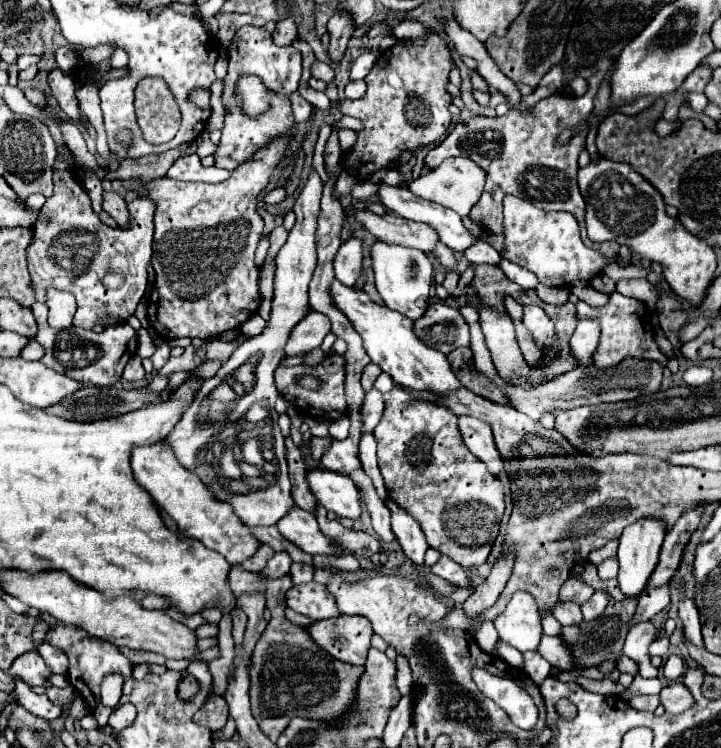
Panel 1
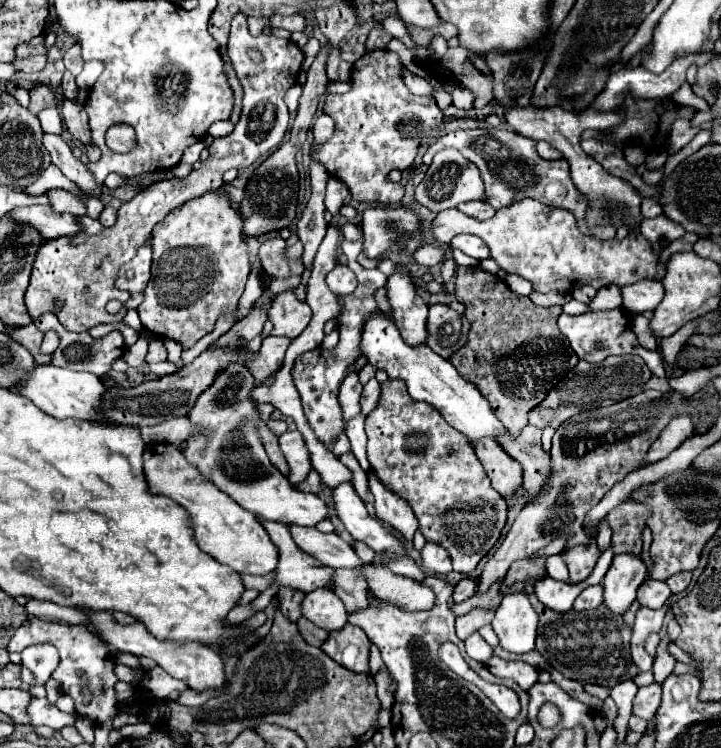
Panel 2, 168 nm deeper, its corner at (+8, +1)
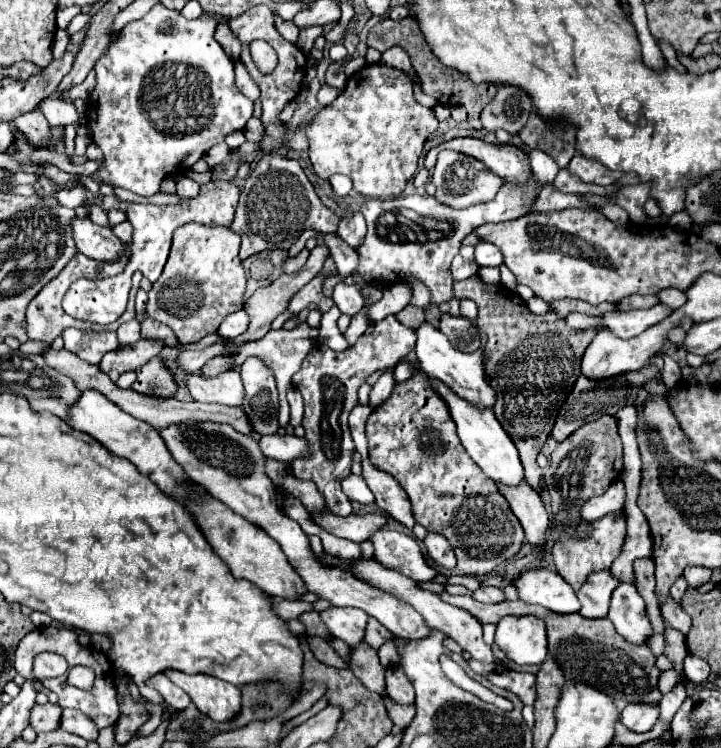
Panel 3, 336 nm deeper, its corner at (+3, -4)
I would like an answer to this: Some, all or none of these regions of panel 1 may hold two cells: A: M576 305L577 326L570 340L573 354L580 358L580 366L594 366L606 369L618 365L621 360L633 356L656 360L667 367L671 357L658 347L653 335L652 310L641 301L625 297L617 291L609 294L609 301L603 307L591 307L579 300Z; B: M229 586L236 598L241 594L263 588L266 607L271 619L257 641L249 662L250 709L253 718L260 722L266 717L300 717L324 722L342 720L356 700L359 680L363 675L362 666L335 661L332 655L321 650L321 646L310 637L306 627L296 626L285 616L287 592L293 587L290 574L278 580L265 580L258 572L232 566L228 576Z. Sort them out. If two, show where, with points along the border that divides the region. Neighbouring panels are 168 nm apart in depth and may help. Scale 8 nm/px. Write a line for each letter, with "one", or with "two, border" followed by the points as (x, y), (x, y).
A: two, border (578, 320), (595, 319), (597, 321), (599, 335), (596, 347), (591, 355), (593, 365)
B: one

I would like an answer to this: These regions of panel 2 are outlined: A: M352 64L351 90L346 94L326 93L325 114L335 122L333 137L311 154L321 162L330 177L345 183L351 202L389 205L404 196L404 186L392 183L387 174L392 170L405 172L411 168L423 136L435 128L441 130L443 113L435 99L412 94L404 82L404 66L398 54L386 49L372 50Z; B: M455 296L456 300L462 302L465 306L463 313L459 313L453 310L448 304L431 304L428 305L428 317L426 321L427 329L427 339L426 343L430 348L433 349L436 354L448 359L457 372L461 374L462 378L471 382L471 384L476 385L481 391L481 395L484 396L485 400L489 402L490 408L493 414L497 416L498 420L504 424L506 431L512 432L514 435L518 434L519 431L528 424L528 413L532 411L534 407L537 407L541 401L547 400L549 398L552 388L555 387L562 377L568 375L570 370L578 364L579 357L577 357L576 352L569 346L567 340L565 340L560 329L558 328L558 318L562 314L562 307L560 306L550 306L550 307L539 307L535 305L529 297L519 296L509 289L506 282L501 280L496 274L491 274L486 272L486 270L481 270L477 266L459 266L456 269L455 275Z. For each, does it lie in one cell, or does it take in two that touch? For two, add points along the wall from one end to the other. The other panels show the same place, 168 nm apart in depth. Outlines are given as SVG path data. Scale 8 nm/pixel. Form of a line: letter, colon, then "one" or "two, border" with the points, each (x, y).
A: one
B: two, border (462, 313), (469, 322), (467, 339), (463, 345), (447, 358)

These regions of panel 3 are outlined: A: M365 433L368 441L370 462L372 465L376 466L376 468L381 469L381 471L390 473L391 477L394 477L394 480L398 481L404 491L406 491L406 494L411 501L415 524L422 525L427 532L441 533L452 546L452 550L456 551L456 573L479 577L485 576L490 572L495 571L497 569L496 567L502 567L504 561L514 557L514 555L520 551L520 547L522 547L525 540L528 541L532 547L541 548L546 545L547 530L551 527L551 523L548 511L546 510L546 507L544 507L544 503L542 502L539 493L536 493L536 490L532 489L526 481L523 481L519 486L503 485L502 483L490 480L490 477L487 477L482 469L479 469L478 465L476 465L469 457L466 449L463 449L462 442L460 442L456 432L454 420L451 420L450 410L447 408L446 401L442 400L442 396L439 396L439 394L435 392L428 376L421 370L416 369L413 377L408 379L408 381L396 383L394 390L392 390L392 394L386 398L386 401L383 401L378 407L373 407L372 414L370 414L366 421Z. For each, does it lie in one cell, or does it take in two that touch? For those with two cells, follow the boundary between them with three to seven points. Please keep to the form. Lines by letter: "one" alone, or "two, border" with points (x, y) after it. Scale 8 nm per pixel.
A: two, border (497, 483), (497, 489), (521, 525), (525, 539)

